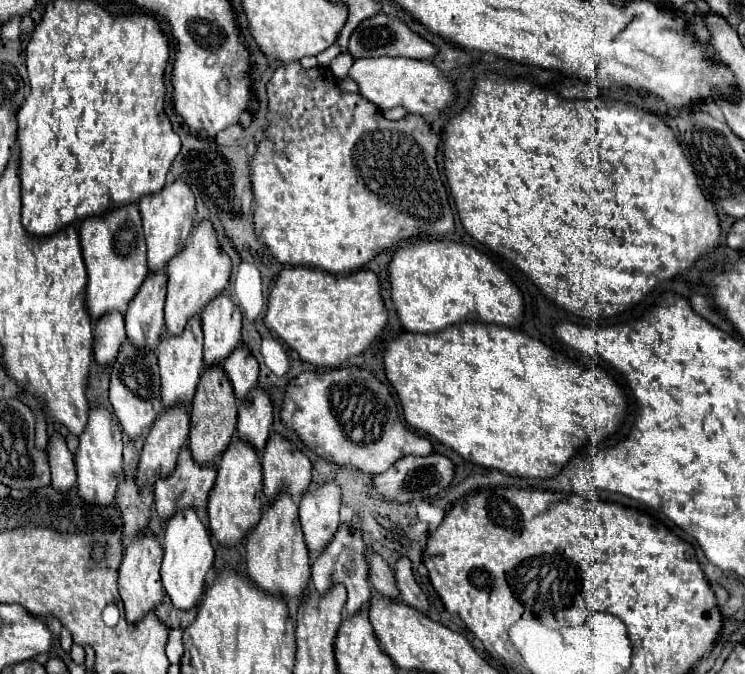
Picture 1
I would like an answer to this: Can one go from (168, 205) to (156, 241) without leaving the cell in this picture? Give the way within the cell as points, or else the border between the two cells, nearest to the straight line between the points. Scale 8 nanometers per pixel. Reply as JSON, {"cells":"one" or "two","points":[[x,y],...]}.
{"cells":"one","points":[[162,227]]}

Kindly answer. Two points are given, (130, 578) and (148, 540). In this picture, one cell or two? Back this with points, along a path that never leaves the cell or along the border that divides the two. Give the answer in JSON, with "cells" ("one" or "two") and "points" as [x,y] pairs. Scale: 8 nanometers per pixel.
{"cells":"one","points":[[131,567]]}

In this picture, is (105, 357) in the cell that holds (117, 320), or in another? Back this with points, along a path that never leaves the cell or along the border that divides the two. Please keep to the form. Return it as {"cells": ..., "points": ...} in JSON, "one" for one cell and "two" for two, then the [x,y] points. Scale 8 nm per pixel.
{"cells":"one","points":[[112,339]]}

